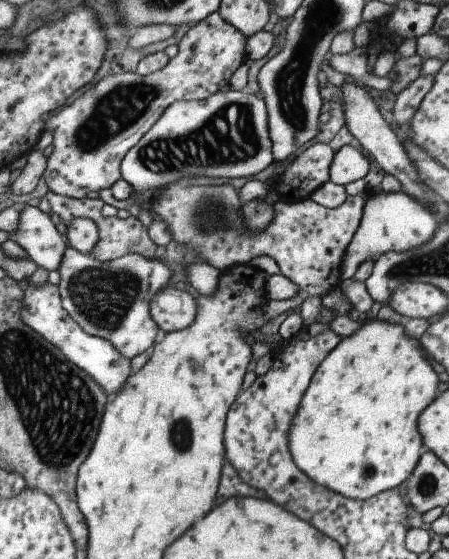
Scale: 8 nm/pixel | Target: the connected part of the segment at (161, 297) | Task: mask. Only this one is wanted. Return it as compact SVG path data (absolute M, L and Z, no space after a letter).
M166 286L158 290L149 301L149 316L161 330L173 332L189 326L195 318L195 302L185 292L174 287Z

